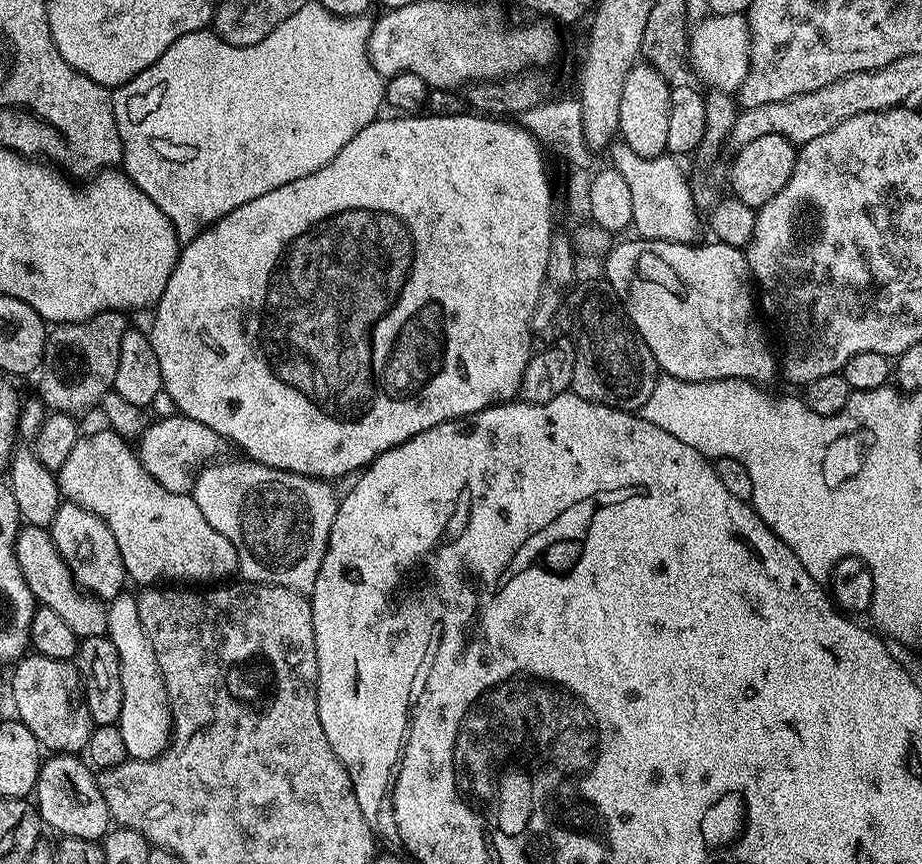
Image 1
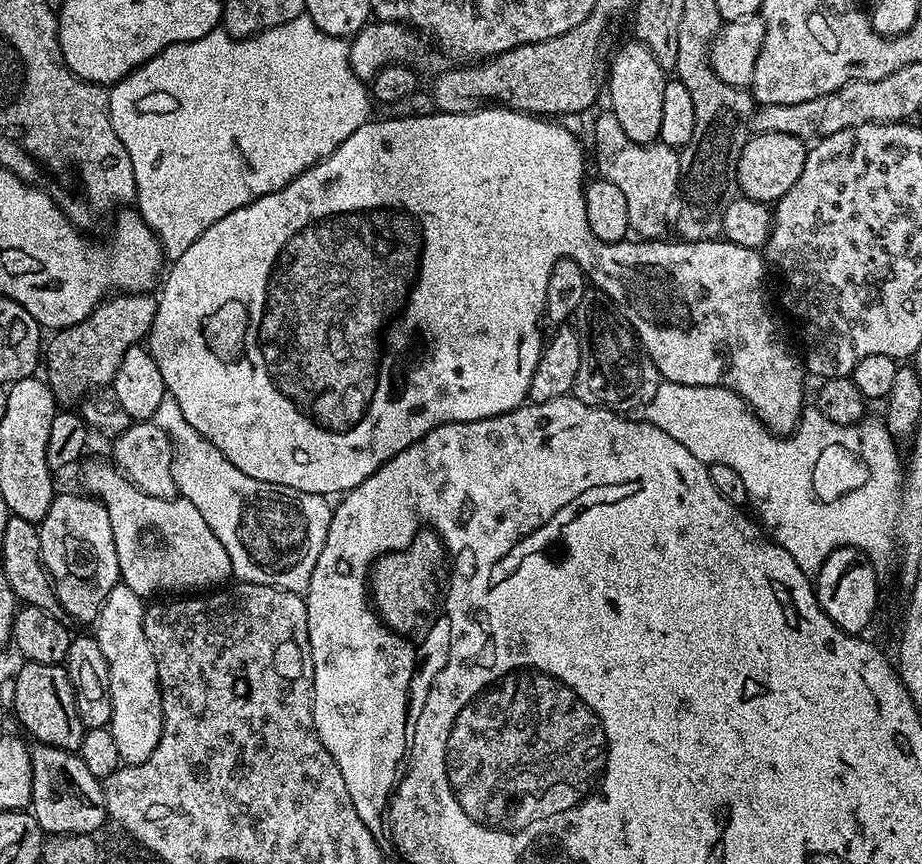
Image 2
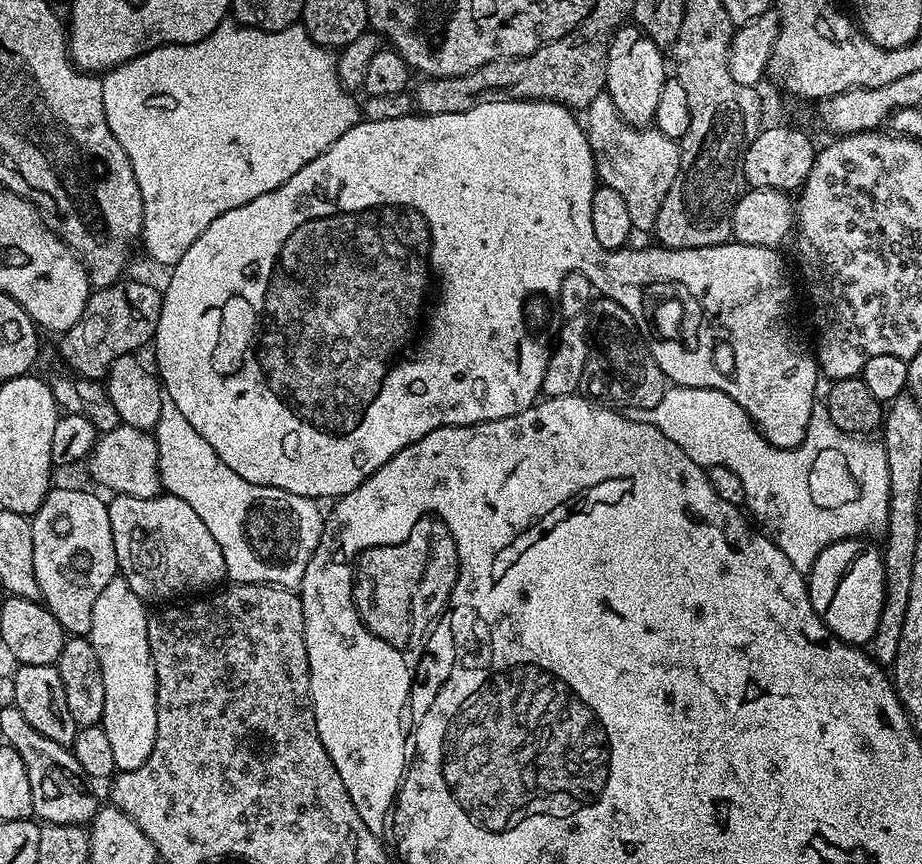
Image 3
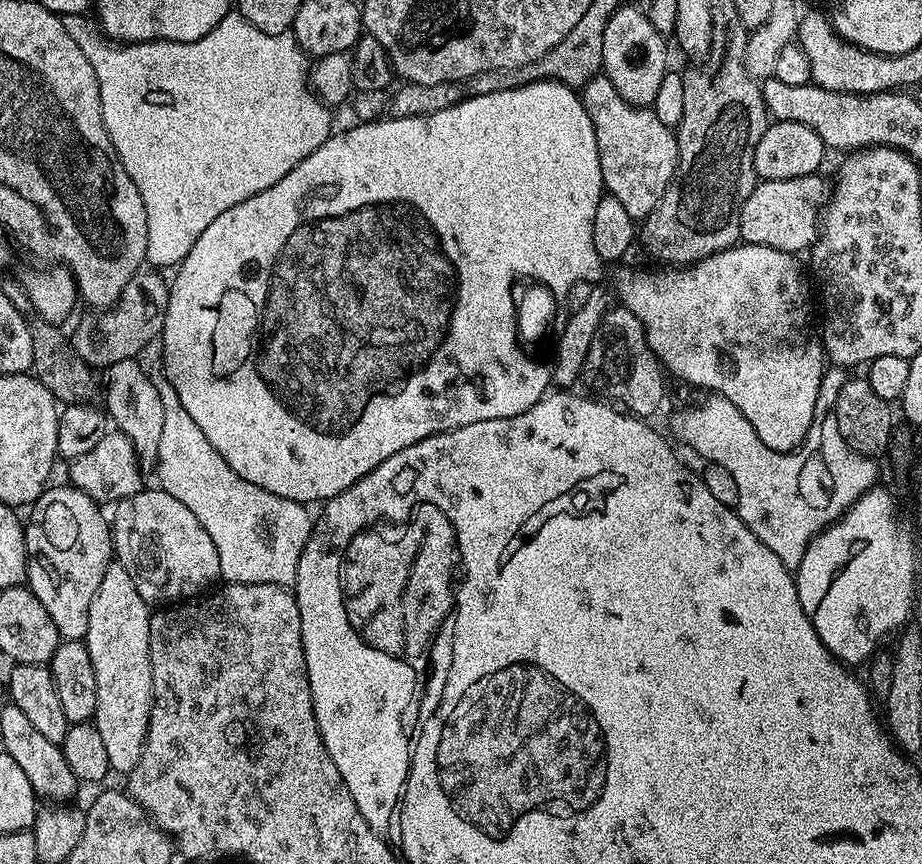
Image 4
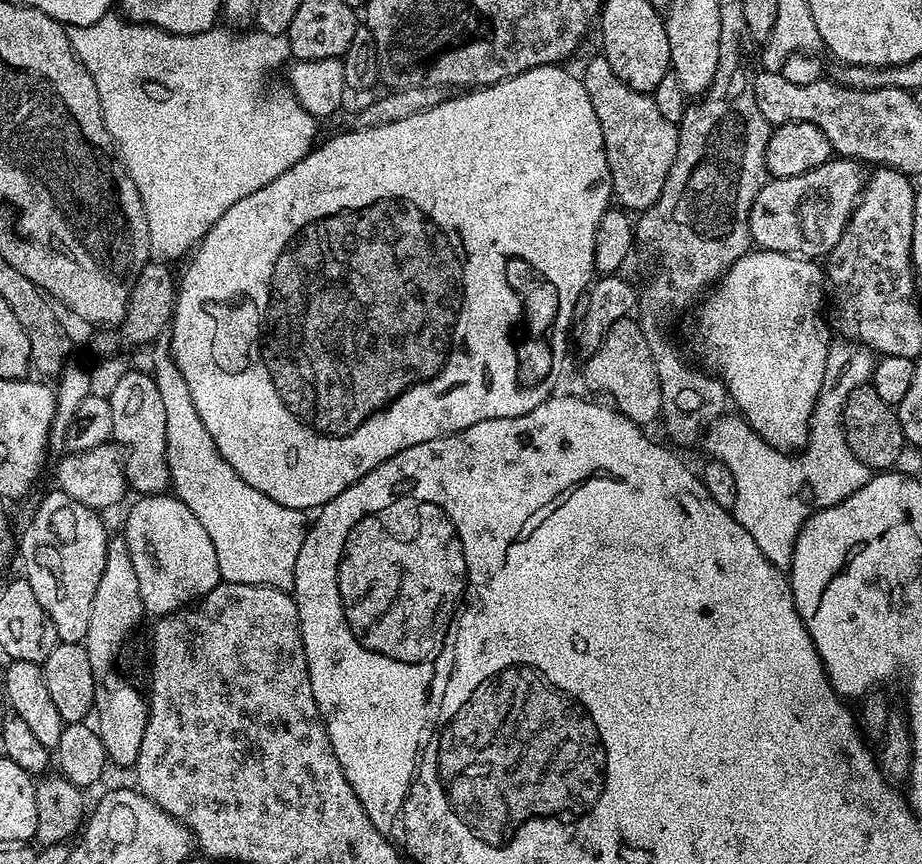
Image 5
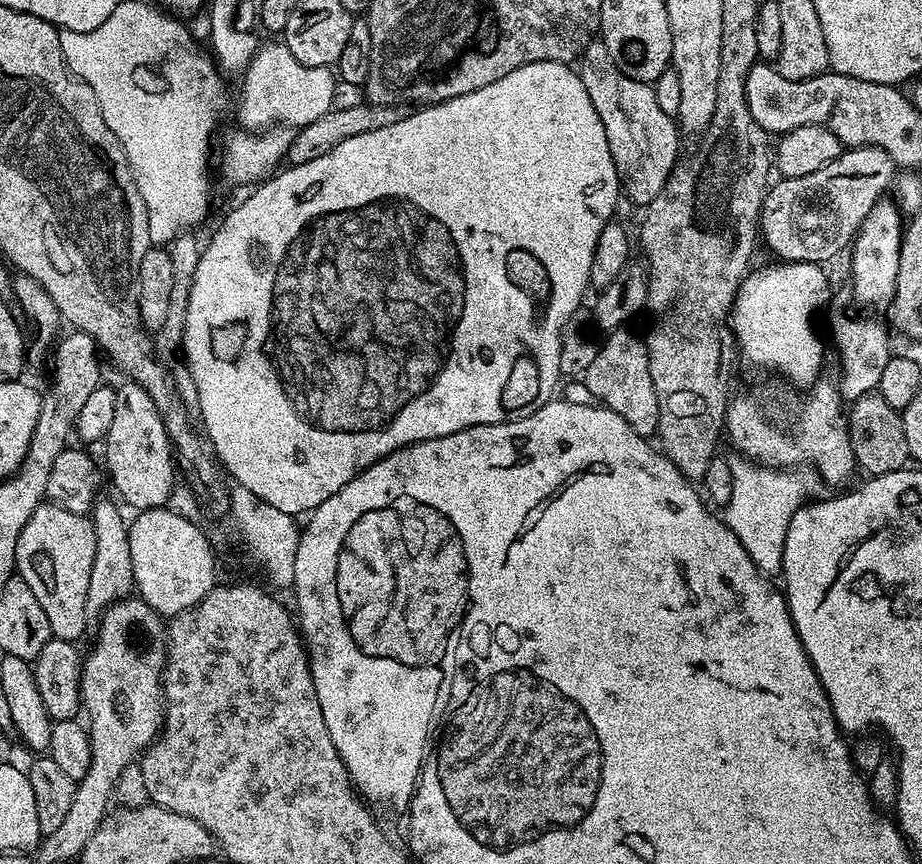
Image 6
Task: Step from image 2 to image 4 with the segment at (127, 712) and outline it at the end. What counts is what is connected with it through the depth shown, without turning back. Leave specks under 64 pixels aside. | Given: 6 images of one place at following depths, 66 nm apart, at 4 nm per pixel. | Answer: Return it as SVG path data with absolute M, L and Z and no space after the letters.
M119 562L109 564L106 574L102 578L102 586L98 586L98 594L94 594L94 598L90 602L90 614L88 615L88 625L86 626L86 634L84 635L83 641L88 645L90 662L94 666L94 683L98 686L94 723L98 730L98 734L102 734L102 743L104 743L106 749L106 758L110 758L110 769L113 773L121 772L121 774L127 774L132 772L134 766L138 766L138 758L142 754L144 743L146 742L148 723L150 722L150 714L152 713L152 667L150 666L151 617L152 612L150 611L150 605L142 598L142 594L138 594L138 590L134 586L134 578L130 578L130 574L119 564Z

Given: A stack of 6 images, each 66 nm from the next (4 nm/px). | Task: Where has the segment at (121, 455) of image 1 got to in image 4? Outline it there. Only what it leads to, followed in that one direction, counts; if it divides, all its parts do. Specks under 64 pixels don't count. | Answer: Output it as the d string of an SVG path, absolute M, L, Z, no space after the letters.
M139 495L115 501L112 516L110 512L115 559L134 578L138 594L150 606L199 597L220 576L218 550L210 534L178 498L144 499Z

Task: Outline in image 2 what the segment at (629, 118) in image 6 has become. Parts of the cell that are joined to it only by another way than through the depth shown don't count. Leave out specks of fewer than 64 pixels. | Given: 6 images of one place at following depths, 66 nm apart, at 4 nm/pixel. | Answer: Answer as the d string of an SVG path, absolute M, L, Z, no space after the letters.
M604 110L604 113L596 120L596 125L592 128L592 140L596 143L596 168L601 177L610 182L614 182L614 186L618 186L618 190L622 190L622 195L626 198L626 218L628 219L628 227L637 237L645 240L658 240L665 235L664 231L669 231L670 228L670 217L673 215L674 209L678 204L678 189L680 187L680 153L677 149L666 146L662 143L654 144L639 144L634 142L634 138L630 138L626 135L626 130L622 130L622 126L618 126L618 118L610 110Z

